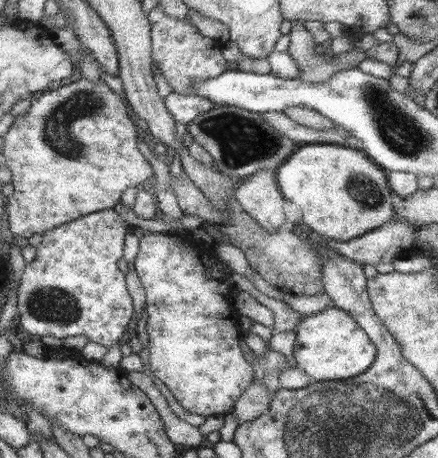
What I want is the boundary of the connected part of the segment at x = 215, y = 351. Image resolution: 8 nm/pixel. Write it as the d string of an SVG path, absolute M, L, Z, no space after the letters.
M140 232L138 234L139 252L135 256L135 272L145 289L147 312L147 336L149 336L150 370L168 388L177 402L191 414L215 416L215 414L231 413L233 404L249 388L249 378L253 380L253 368L247 364L239 345L237 320L240 318L234 306L237 288L231 280L232 272L220 267L213 260L212 252L206 247L195 246L195 260L191 258L191 250L187 256L187 247L179 244L179 240L171 244L169 234L161 232Z

